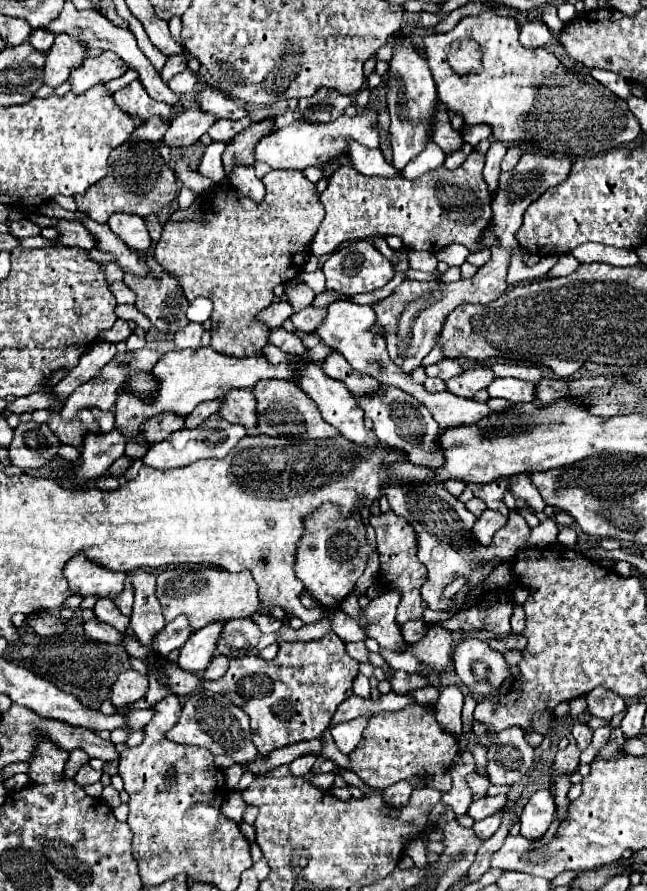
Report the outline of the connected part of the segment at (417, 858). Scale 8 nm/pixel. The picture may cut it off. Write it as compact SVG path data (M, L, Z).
M421 838L407 842L405 854L413 858L413 862L415 862L417 868L425 868L427 866L427 850L425 850L425 842Z

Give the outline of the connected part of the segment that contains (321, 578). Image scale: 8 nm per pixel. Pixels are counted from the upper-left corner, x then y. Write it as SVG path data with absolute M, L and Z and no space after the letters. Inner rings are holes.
M323 504L321 508L317 508L315 512L311 512L307 518L303 518L303 526L305 526L305 534L299 538L297 544L297 554L295 554L295 574L297 578L303 582L305 590L323 606L323 608L337 608L355 588L357 578L363 574L365 564L369 554L375 550L365 534L365 524L359 516L343 516L339 512L337 504Z

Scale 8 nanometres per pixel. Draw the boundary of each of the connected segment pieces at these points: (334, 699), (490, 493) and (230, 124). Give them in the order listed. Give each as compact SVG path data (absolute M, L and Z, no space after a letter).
M329 630L325 636L317 640L281 642L279 652L271 662L255 654L249 654L243 658L231 658L223 678L211 680L211 682L201 680L195 674L183 672L177 664L169 660L165 660L165 670L167 670L165 686L159 684L159 678L155 676L155 672L149 670L149 692L141 700L125 706L121 712L127 714L129 710L135 710L135 708L151 708L167 692L189 696L197 688L211 690L215 694L227 696L233 704L237 704L249 714L253 742L259 748L259 752L265 756L267 752L275 748L319 738L323 730L329 728L337 706L347 696L353 694L351 684L355 676L359 674L359 662L347 656L343 640L333 630Z
M499 478L499 480L493 480L493 482L487 482L487 484L469 484L473 494L481 500L485 500L487 508L491 510L497 510L497 512L503 512L505 516L509 514L505 502L503 502L503 492L507 490L507 480L505 478Z
M241 118L241 120L217 120L211 128L209 128L209 136L215 140L215 142L225 142L229 144L243 128L247 128L251 124L249 118Z

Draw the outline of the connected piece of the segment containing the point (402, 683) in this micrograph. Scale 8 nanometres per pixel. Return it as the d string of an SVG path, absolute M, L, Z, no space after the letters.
M391 670L389 682L391 682L393 692L399 692L399 694L407 694L409 690L417 690L417 688L427 686L427 680L423 680L419 674L409 674L403 670Z

